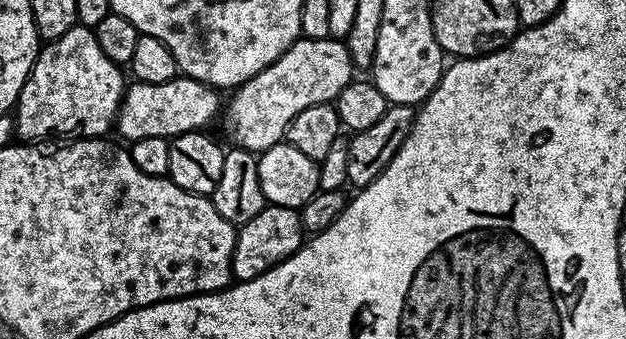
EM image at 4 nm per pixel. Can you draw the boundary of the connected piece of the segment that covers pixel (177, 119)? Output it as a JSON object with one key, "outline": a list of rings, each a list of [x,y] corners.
{"outline":[[[185,75],[176,76],[168,83],[144,83],[143,81],[134,81],[133,83],[127,84],[126,91],[122,95],[122,102],[118,108],[118,116],[116,118],[116,133],[119,133],[119,135],[126,140],[126,143],[133,143],[139,141],[140,139],[152,139],[153,137],[165,137],[169,139],[171,137],[178,137],[182,133],[196,133],[205,130],[207,128],[205,125],[208,124],[209,121],[217,115],[217,113],[219,116],[220,101],[218,105],[218,97],[220,97],[219,90],[205,85],[204,83],[200,83],[196,79],[192,79],[191,77],[187,77]]]}

